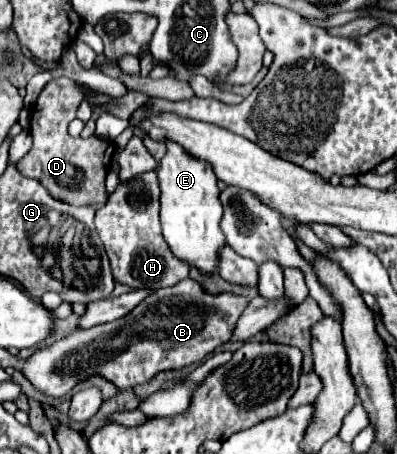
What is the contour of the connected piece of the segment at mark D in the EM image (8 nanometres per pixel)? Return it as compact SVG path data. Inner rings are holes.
M64 76L50 80L42 88L38 100L30 106L30 134L34 138L34 144L30 152L22 160L18 160L16 168L24 176L34 178L42 186L46 186L56 200L68 202L72 206L90 206L98 210L108 200L104 182L116 148L110 140L102 140L96 136L74 138L68 134L68 124L76 118L76 108L82 100L82 88L74 80Z

